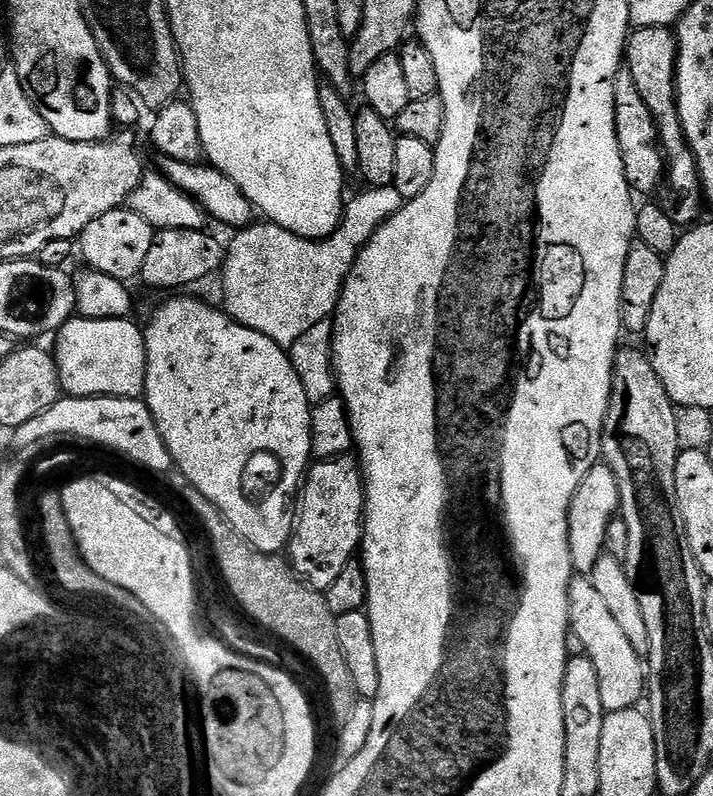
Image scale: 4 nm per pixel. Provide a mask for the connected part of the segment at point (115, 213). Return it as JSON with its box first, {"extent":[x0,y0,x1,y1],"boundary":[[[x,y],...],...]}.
{"extent":[78,206,154,281],"boundary":[[[121,206],[102,214],[102,218],[94,218],[86,230],[78,237],[78,256],[85,260],[87,267],[93,272],[101,272],[115,280],[135,281],[142,270],[142,262],[150,250],[154,230],[146,218],[134,214],[127,206]]]}

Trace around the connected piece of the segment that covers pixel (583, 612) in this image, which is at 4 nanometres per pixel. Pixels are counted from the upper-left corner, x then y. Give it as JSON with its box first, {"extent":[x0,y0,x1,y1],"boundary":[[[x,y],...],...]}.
{"extent":[568,574,646,713],"boundary":[[[584,574],[573,575],[568,587],[568,622],[571,635],[581,644],[583,655],[594,662],[594,670],[598,672],[598,691],[602,697],[605,713],[626,710],[637,707],[646,696],[646,668],[642,663],[641,653],[630,646],[626,634],[614,622],[598,595],[594,590],[591,579]]]}

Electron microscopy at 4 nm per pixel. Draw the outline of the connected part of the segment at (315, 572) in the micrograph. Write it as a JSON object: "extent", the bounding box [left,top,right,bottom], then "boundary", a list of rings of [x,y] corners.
{"extent":[288,455,364,594],"boundary":[[[351,455],[339,456],[336,460],[322,460],[313,463],[307,469],[308,481],[303,481],[302,492],[304,488],[304,501],[300,504],[300,521],[296,524],[296,529],[292,532],[292,541],[288,544],[288,560],[293,572],[304,581],[310,588],[315,588],[317,592],[323,594],[328,591],[330,586],[338,579],[338,574],[342,574],[342,569],[346,567],[346,562],[350,562],[361,551],[364,538],[364,474],[360,471],[360,465]]]}

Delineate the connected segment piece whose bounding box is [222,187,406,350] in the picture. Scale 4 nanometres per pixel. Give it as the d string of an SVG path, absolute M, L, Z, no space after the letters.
M365 187L356 197L349 199L344 205L344 217L340 225L325 240L307 240L298 234L290 234L290 230L282 230L282 226L267 222L256 222L235 233L232 241L227 241L222 265L224 276L223 311L232 319L250 330L258 330L258 334L266 334L281 348L288 350L306 330L315 326L322 319L331 317L340 301L346 278L358 258L358 254L370 242L370 238L387 220L404 207L406 201L398 190L391 188Z

